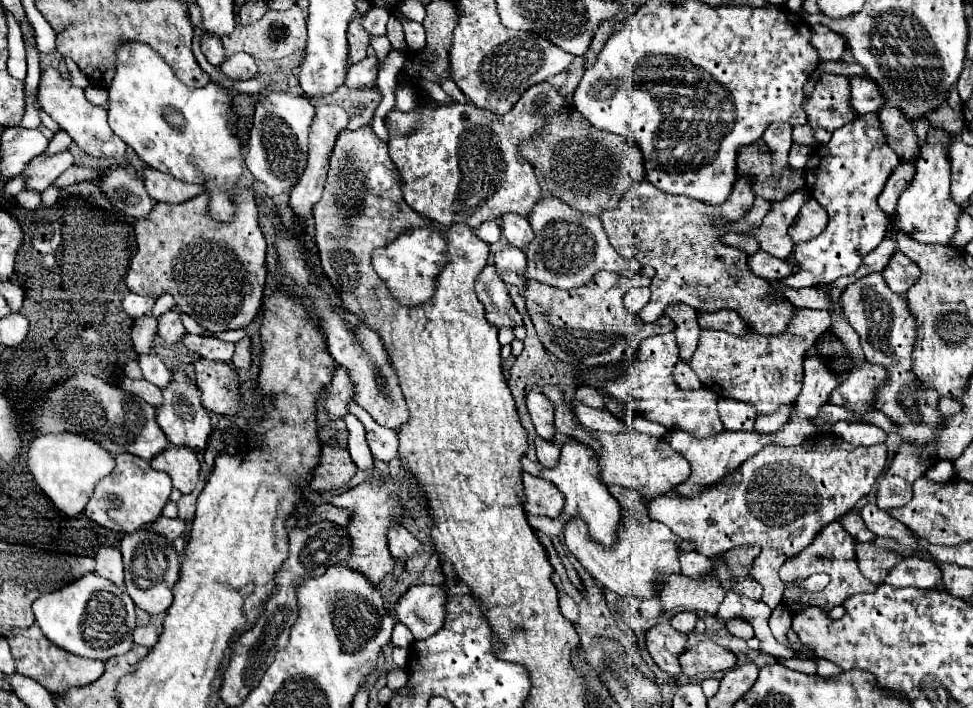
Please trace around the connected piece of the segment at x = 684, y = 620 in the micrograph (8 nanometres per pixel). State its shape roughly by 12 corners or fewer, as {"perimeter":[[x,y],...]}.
{"perimeter":[[680,611],[670,625],[680,633],[692,633],[698,615]]}

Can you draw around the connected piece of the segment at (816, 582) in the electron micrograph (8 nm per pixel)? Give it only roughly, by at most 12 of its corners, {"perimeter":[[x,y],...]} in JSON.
{"perimeter":[[825,573],[810,575],[800,583],[808,591],[817,592],[830,582]]}

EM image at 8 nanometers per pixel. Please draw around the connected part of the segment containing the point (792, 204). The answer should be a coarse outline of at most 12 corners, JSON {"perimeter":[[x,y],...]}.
{"perimeter":[[809,190],[774,201],[760,229],[748,231],[762,251],[788,257],[788,227]]}

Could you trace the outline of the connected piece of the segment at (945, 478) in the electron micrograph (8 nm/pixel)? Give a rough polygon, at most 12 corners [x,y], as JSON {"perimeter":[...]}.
{"perimeter":[[936,461],[924,473],[934,483],[954,477],[950,461]]}

